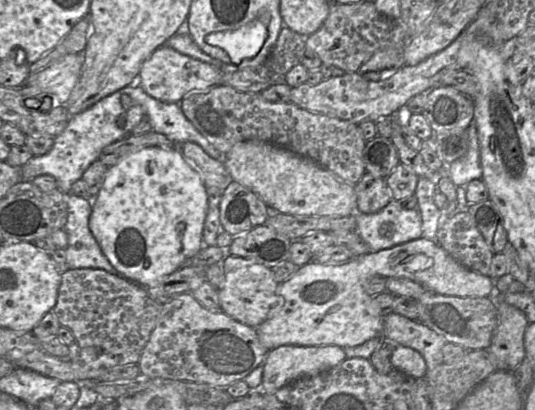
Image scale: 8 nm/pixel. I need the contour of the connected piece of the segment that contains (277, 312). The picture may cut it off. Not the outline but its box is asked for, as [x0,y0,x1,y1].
[256,237,494,350]

